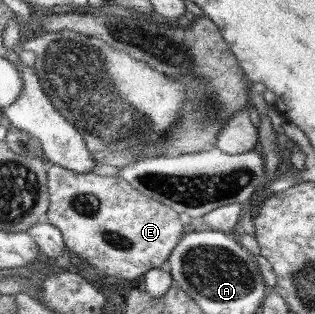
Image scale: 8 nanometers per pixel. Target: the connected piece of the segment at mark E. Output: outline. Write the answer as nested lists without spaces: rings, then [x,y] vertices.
[[[47,164],[49,209],[44,220],[61,230],[65,245],[95,270],[105,276],[135,279],[149,269],[166,266],[168,257],[180,242],[184,232],[179,213],[160,201],[151,199],[129,185],[121,176],[101,176],[94,172],[79,173]]]

